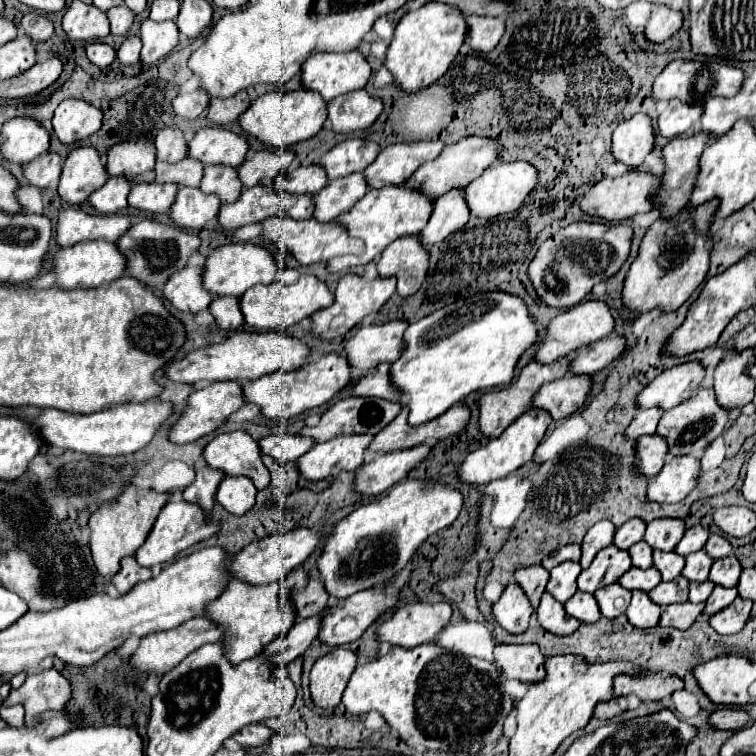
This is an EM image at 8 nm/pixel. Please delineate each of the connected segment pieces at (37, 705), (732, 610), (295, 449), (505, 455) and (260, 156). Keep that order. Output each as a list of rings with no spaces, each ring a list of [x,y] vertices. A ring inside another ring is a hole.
[[[49,669],[37,675],[27,675],[25,683],[19,689],[13,689],[11,695],[3,701],[3,705],[21,701],[25,707],[25,725],[37,727],[41,713],[65,711],[69,699],[69,681],[55,669]]]
[[[737,597],[727,609],[715,613],[709,617],[709,625],[719,633],[719,635],[733,635],[743,629],[743,625],[749,619],[751,611],[751,601]]]
[[[269,435],[265,439],[259,441],[259,449],[263,455],[269,455],[277,461],[287,459],[287,461],[295,461],[299,459],[303,453],[307,453],[313,447],[313,441],[307,437],[299,437],[299,435]]]
[[[531,409],[531,411],[523,413],[517,421],[513,421],[513,423],[501,433],[501,437],[487,441],[485,445],[481,445],[479,449],[475,449],[473,453],[469,453],[469,455],[465,457],[465,461],[461,463],[461,467],[459,467],[459,471],[457,471],[459,481],[481,487],[481,485],[487,485],[487,483],[491,483],[491,481],[495,481],[495,479],[503,479],[503,477],[507,477],[509,473],[517,471],[519,467],[527,465],[527,463],[531,461],[533,451],[537,449],[539,441],[541,441],[543,435],[545,435],[545,429],[549,427],[551,421],[553,421],[553,419],[551,419],[547,413],[539,411],[539,409]]]
[[[257,151],[251,153],[245,163],[237,169],[237,177],[243,183],[243,187],[255,187],[255,185],[263,185],[263,187],[271,187],[275,175],[279,175],[279,171],[287,169],[289,163],[293,161],[293,151]]]

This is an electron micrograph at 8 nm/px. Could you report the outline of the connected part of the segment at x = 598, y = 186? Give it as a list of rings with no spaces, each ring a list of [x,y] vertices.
[[[627,171],[625,175],[619,175],[615,179],[601,179],[595,185],[591,185],[581,199],[581,209],[587,215],[601,217],[605,221],[623,221],[637,213],[647,213],[653,209],[651,193],[659,187],[661,177],[655,177],[651,173],[639,173],[639,171]]]

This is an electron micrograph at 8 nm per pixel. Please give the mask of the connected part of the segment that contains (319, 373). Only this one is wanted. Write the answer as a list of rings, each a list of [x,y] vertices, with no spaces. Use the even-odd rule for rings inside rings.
[[[329,353],[329,355],[321,355],[315,361],[307,361],[305,365],[301,365],[295,371],[289,371],[289,373],[275,371],[271,375],[259,377],[255,381],[245,381],[245,383],[241,383],[241,389],[245,389],[245,401],[259,407],[263,417],[291,419],[291,417],[301,415],[307,409],[327,403],[335,393],[339,393],[343,387],[347,387],[351,383],[349,373],[351,373],[351,367],[349,367],[347,359],[343,355]]]

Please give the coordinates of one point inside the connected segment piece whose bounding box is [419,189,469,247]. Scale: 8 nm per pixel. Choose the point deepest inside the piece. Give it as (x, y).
(450, 213)

